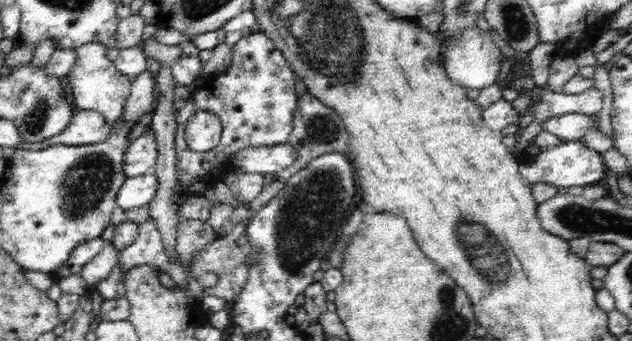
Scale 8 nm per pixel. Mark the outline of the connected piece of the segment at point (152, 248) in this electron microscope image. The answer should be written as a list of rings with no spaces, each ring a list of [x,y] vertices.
[[[151,218],[140,224],[136,240],[119,252],[119,263],[123,273],[139,266],[153,266],[166,272],[180,289],[188,287],[189,277],[180,263],[170,263],[157,224]]]

